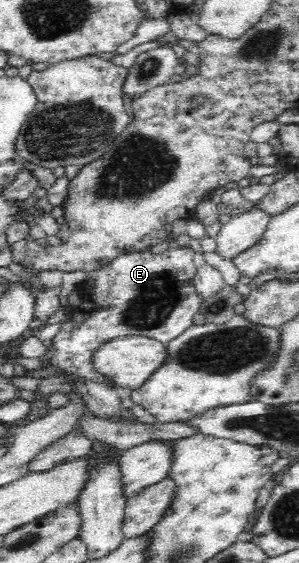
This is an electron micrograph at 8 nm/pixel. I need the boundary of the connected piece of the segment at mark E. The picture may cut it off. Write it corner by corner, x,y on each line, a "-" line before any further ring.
168,247
164,252
138,251
124,253
109,261
108,264
96,270
86,272
84,281
78,282
74,292
78,294
78,302
74,304
67,299
61,310
64,311
66,320
58,328
53,339
53,349
48,353
52,358
51,366
56,366
68,375
77,375
86,381
98,385
104,385
112,389
114,393
120,390
120,386
113,382
112,378
105,376
96,369
94,356
102,347
113,339
129,336
131,332
146,334
151,338
169,344
178,336
188,331
193,326
194,316
201,312
204,295
196,290
194,284
197,267
192,261
194,250
190,247

